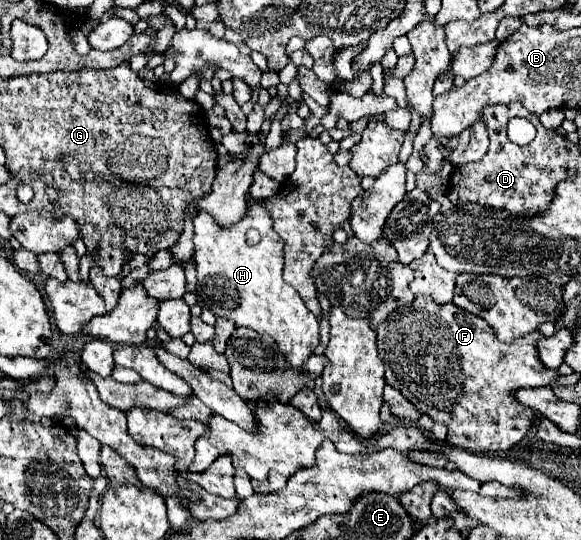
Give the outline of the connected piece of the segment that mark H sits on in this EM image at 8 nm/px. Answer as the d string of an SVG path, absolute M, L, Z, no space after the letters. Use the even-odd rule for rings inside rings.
M260 201L260 203L250 205L246 217L228 229L216 225L208 213L198 213L194 217L194 245L196 245L194 247L194 261L196 261L196 277L198 277L196 295L200 297L202 305L206 309L210 309L216 317L226 317L226 319L234 321L238 327L244 325L244 327L254 329L256 333L270 335L276 341L278 349L286 355L288 365L292 369L298 369L312 355L314 347L320 341L320 321L314 313L308 311L308 307L304 305L304 301L300 299L296 289L282 279L284 241L274 231L270 213L264 207L264 203ZM250 229L256 229L260 233L260 241L256 245L246 243L246 233Z

